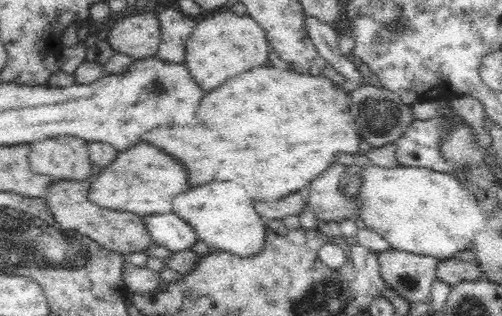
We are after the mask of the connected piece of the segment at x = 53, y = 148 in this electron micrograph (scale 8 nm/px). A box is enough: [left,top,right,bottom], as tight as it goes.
[28,136,93,182]

